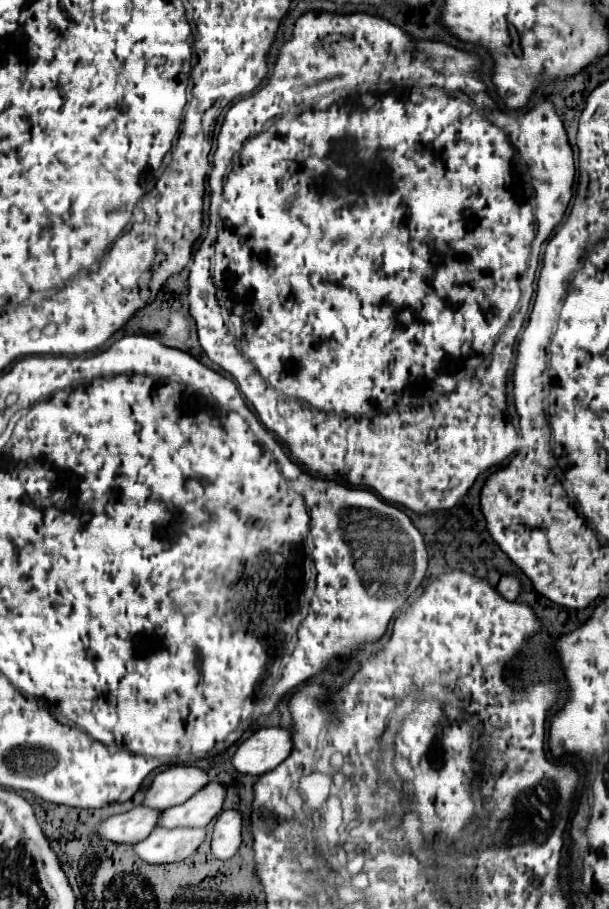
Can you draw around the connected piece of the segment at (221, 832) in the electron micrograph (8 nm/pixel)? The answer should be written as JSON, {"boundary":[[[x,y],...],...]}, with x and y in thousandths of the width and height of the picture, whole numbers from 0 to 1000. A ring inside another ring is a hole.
{"boundary":[[[368,892],[348,916],[348,938],[358,945],[378,945],[397,930],[397,894]]]}

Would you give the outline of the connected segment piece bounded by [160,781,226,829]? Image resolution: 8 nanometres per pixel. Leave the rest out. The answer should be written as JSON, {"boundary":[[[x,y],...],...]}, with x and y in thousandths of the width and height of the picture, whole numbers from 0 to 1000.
{"boundary":[[[345,859],[305,883],[269,892],[266,910],[338,910],[365,892],[371,879],[371,866],[365,859]]]}

